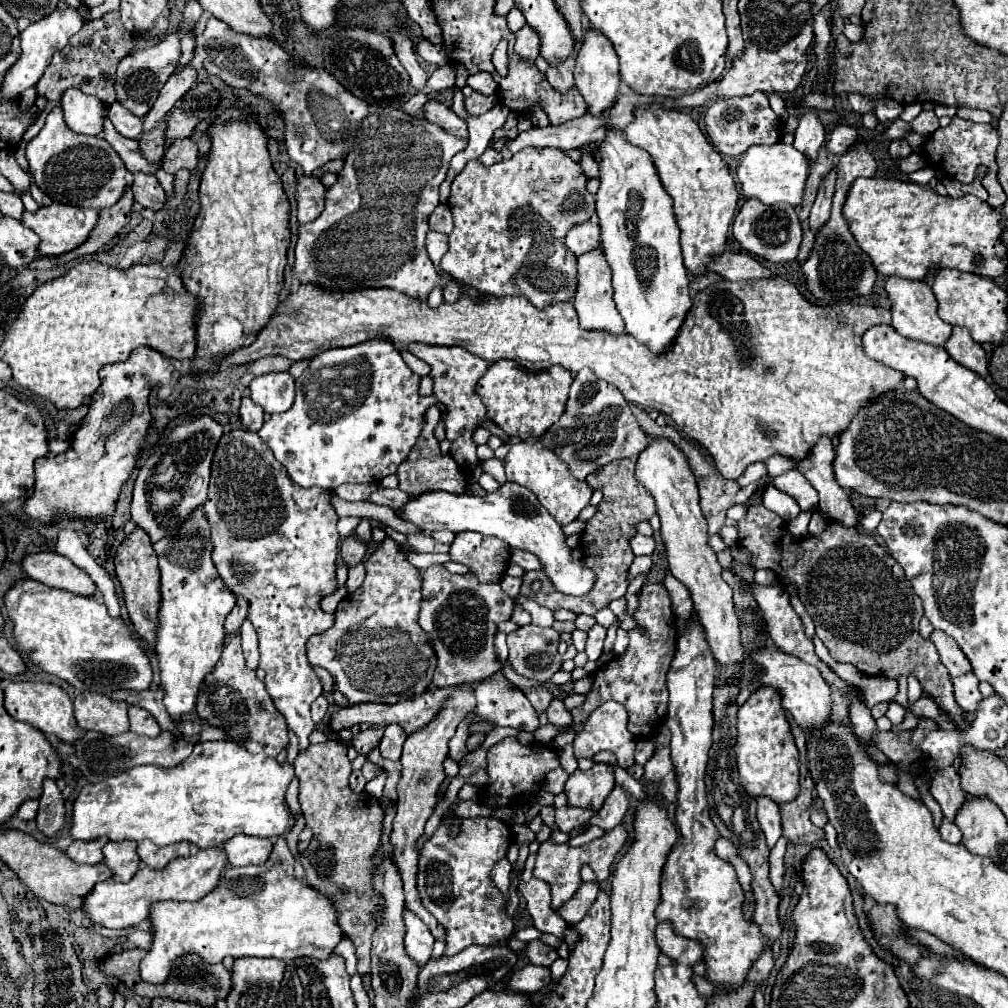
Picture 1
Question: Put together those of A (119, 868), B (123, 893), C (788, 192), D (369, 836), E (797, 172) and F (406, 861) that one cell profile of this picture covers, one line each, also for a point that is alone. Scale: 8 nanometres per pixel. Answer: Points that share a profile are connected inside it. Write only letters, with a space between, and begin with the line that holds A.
A
B
C E
D
F

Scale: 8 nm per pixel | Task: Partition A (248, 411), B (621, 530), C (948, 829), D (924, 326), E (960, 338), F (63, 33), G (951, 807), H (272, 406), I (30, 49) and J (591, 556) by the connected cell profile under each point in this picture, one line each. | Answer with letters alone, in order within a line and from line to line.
A
B J
C
D
E
F I
G
H

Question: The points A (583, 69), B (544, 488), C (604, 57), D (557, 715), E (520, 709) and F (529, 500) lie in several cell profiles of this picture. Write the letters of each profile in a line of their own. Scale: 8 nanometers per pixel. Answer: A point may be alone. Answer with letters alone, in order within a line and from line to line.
A C
B
D
E
F

